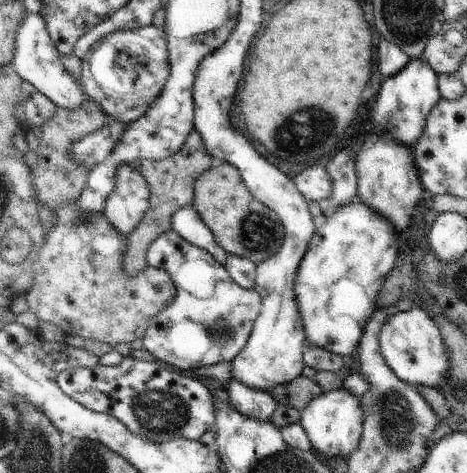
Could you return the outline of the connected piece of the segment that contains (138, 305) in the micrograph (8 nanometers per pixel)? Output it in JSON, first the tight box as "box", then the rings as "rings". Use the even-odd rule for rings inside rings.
{"box":[26,202,175,346],"rings":[[[75,202],[67,204],[64,208],[60,208],[56,212],[53,212],[56,218],[56,227],[47,235],[45,235],[45,241],[41,251],[39,252],[38,258],[34,261],[34,264],[31,266],[34,271],[34,282],[30,289],[27,291],[26,300],[28,303],[29,311],[33,312],[40,322],[51,322],[56,326],[59,326],[63,330],[67,337],[73,341],[78,339],[96,339],[101,341],[101,343],[109,343],[109,345],[115,346],[117,343],[133,343],[135,339],[142,339],[144,333],[146,332],[148,323],[157,315],[160,311],[163,311],[165,308],[169,307],[171,304],[171,295],[175,291],[173,287],[174,283],[171,283],[171,276],[163,269],[145,269],[139,275],[136,275],[134,278],[129,278],[124,269],[122,268],[122,261],[124,258],[125,250],[127,249],[128,236],[125,234],[119,233],[110,223],[107,221],[107,218],[103,213],[101,214],[92,214],[92,213],[83,213],[80,211],[79,206]]]}

